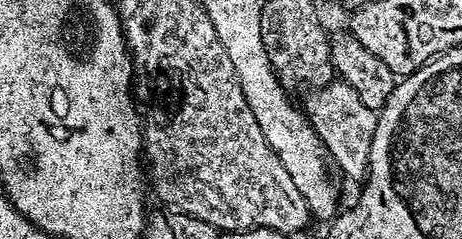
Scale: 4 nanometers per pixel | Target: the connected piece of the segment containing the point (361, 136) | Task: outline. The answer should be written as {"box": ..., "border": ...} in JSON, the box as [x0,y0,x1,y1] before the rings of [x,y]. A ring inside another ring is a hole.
{"box":[307,79,378,183],"border":[[[334,79],[318,88],[307,106],[308,120],[327,145],[339,168],[357,183],[369,176],[371,145],[375,139],[378,110],[372,109],[359,95],[359,91],[342,79]]]}

